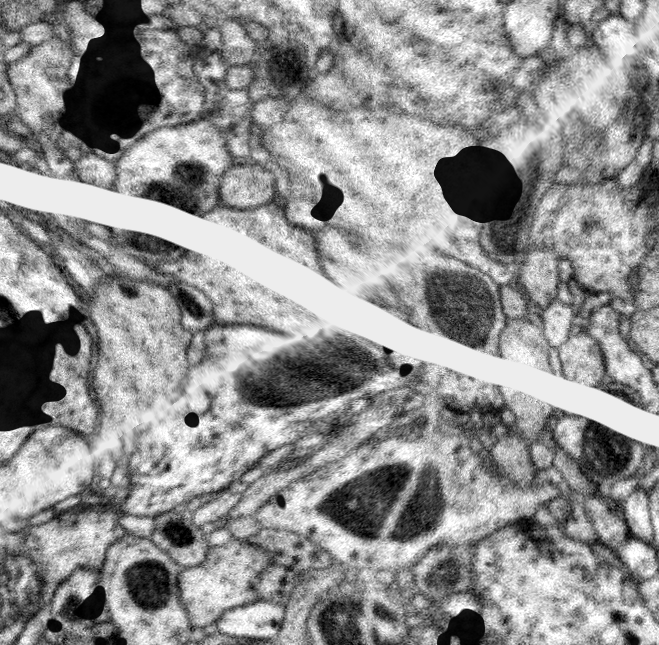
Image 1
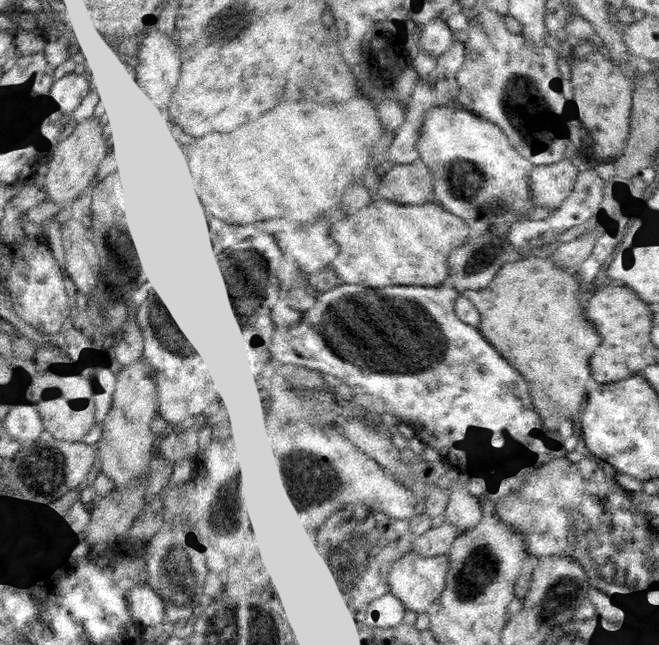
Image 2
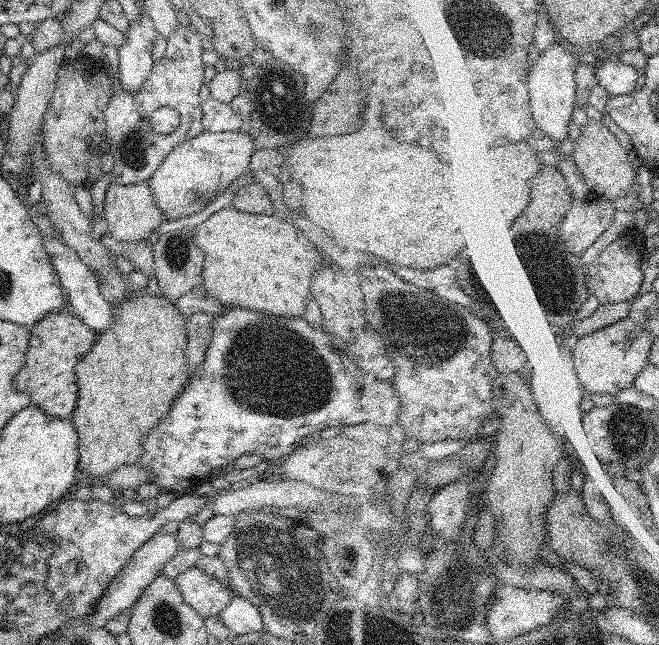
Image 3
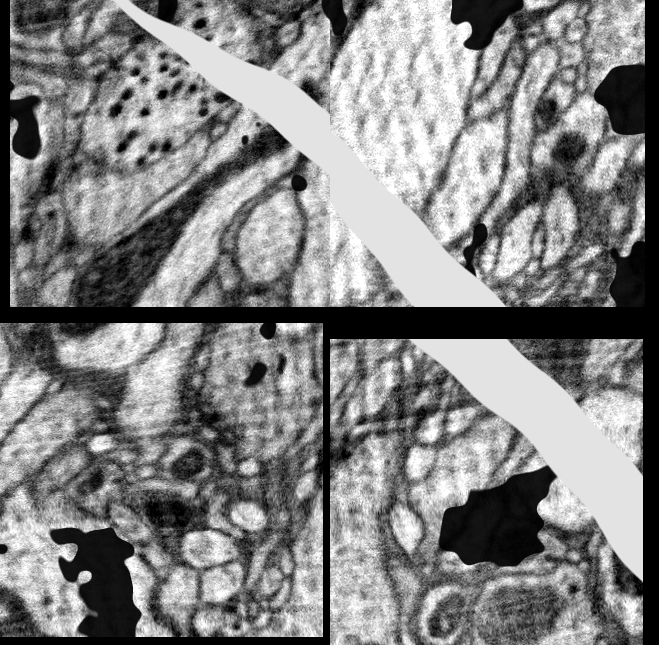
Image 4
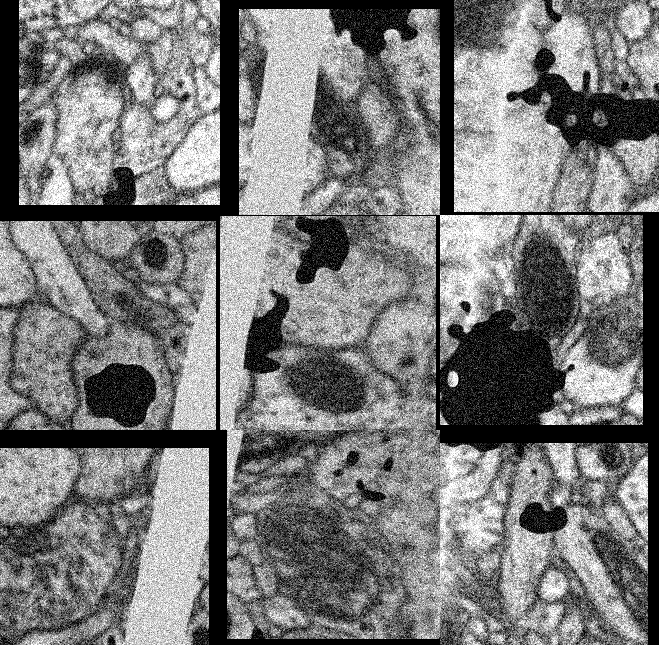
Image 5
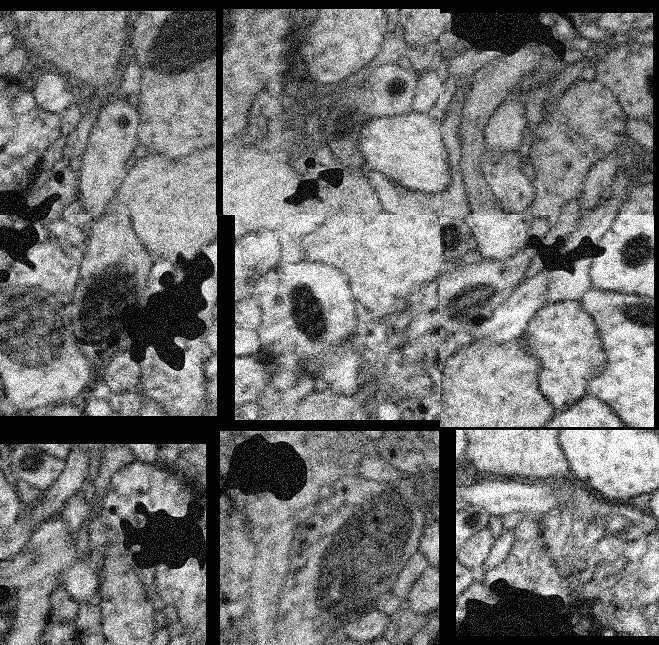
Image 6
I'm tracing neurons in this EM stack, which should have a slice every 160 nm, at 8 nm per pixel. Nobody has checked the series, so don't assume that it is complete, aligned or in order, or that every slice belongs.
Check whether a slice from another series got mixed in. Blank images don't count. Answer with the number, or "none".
4

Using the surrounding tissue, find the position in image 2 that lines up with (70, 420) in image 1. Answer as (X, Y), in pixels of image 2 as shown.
(621, 371)

